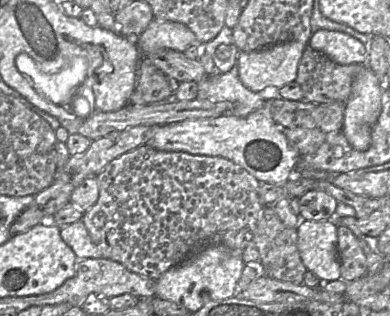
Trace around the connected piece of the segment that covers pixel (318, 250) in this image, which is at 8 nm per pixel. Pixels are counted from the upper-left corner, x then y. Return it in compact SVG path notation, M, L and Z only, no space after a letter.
M301 220L297 225L298 250L306 269L320 280L341 279L337 256L337 228L331 220Z

